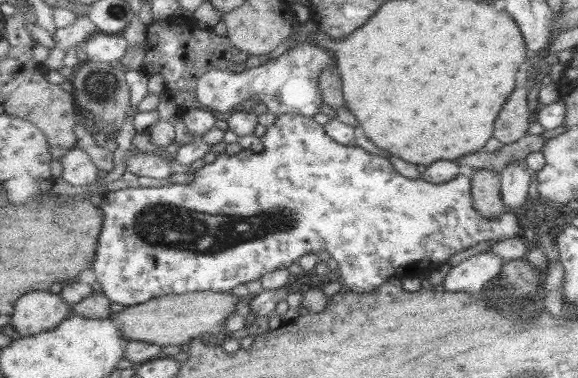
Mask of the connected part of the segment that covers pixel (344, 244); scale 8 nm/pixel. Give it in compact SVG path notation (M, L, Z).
M287 114L279 117L273 126L267 128L262 142L265 146L263 152L243 149L239 154L233 156L226 153L220 154L215 161L195 171L195 179L188 184L165 183L161 187L132 185L126 189L109 191L98 199L97 205L103 209L106 223L100 236L94 269L98 282L103 286L103 292L112 302L132 307L169 294L189 294L190 292L211 290L229 292L241 284L262 280L265 275L278 270L278 268L289 268L293 262L298 262L305 254L320 253L322 250L326 250L338 262L345 289L365 294L375 292L385 284L386 280L395 276L415 274L431 268L433 264L447 263L453 256L457 256L465 250L471 250L477 244L521 235L522 229L513 216L507 215L497 222L483 218L483 214L479 214L475 210L474 180L471 177L471 172L467 170L455 180L443 184L435 184L423 178L408 178L395 170L389 157L371 154L361 146L340 144L330 136L324 124L319 124L313 117L299 114Z

